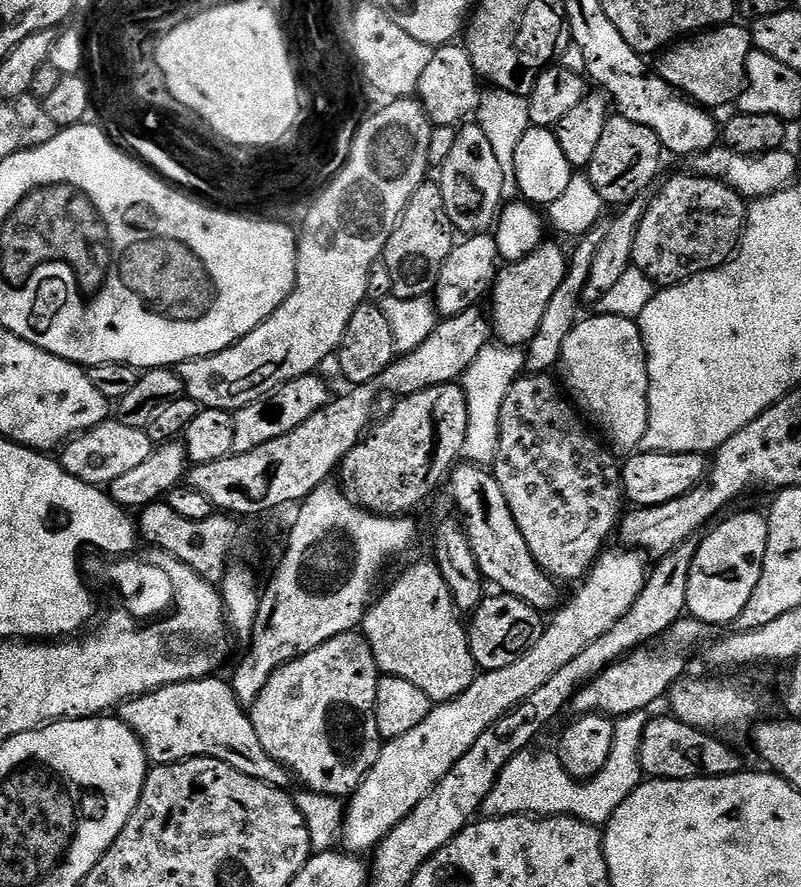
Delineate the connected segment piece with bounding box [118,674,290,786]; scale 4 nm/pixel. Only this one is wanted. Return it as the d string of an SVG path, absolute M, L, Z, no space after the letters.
M219 675L204 676L200 680L187 680L177 684L167 684L153 692L126 700L118 709L119 719L140 739L144 753L153 765L177 764L179 760L193 760L195 756L209 756L218 762L226 762L226 766L234 766L242 774L250 774L250 778L258 778L273 786L287 785L290 780L288 769L282 767L266 750L262 750L262 742L258 742L258 734L254 734L252 717L245 705L238 702L231 683L227 679L219 680Z

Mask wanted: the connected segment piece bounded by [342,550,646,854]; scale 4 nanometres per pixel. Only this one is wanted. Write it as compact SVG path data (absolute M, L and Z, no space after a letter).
M605 550L600 553L600 559L596 561L583 583L577 587L581 588L573 594L572 601L569 604L567 601L551 617L553 620L547 621L544 633L538 638L538 642L534 642L534 646L530 646L530 650L526 650L526 654L522 654L522 658L518 658L518 662L514 662L510 666L502 666L502 670L477 675L475 682L461 696L448 700L445 704L433 706L430 714L426 714L426 718L422 722L418 722L418 726L414 726L414 730L402 734L402 738L387 741L381 747L378 762L374 762L374 766L366 774L364 781L356 787L346 804L342 844L345 844L343 847L349 853L371 853L376 845L386 838L386 834L390 834L390 830L398 827L412 813L414 806L418 806L418 802L422 802L426 793L459 762L462 754L466 754L466 750L470 750L470 746L474 746L474 742L478 742L480 735L494 721L501 720L516 705L523 704L526 698L530 698L530 694L534 694L534 690L538 690L538 686L546 686L546 682L550 682L550 678L554 678L554 674L558 674L558 670L562 670L562 666L574 662L574 658L578 658L578 654L582 654L582 650L586 650L594 642L598 642L598 638L602 638L602 634L606 634L606 630L610 630L610 626L614 626L614 622L618 622L628 613L630 606L634 606L638 594L642 594L642 586L646 579L646 564L644 568L645 557L639 551L623 551Z

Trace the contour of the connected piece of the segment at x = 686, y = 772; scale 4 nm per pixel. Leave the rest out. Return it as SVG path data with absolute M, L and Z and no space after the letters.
M671 714L657 715L646 726L640 743L640 771L645 777L662 780L701 780L707 776L733 776L735 772L745 767L744 760L728 745L723 744L721 737L716 734L701 732L699 728L686 726L686 722L677 720Z

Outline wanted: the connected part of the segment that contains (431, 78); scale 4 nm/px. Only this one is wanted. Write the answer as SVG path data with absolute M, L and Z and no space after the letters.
M453 42L437 47L433 58L418 80L415 95L424 108L424 113L437 128L451 128L465 123L475 113L476 104L482 95L481 77L476 75L476 67L467 47Z

